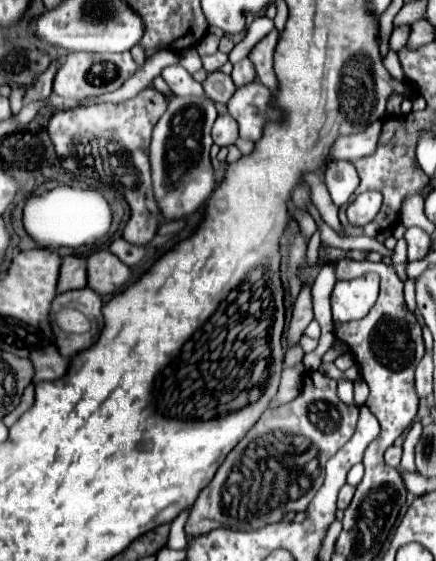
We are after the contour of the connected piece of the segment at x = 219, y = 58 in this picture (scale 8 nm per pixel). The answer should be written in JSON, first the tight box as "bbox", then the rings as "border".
{"bbox":[201,51,227,71],"border":[[[217,51],[217,53],[213,53],[213,55],[201,57],[201,61],[203,61],[203,69],[207,69],[207,71],[217,71],[217,69],[227,61],[227,55],[221,53],[221,51]]]}

